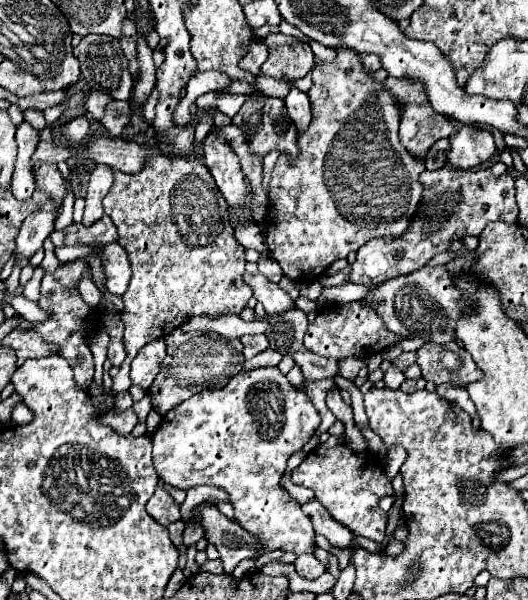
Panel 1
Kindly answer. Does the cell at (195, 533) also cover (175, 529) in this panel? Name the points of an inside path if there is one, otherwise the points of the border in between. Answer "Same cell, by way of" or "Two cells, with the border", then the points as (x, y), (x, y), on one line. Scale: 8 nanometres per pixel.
Two cells, with the border (186, 525), (186, 528), (184, 529), (182, 534), (182, 540), (186, 548), (188, 548)

